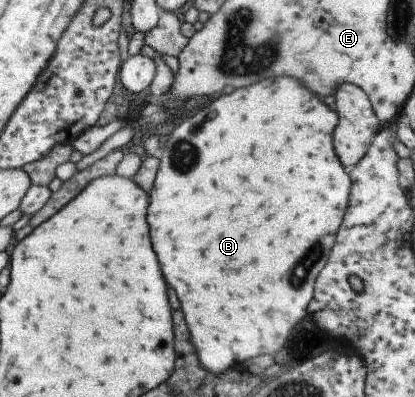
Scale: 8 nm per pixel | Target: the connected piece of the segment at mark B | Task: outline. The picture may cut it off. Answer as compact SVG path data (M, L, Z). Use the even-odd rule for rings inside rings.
M278 77L212 99L204 109L182 120L168 135L155 186L150 193L151 203L147 220L152 229L152 243L156 245L156 253L160 253L160 263L164 265L164 275L168 277L168 285L176 289L182 301L201 364L207 370L219 374L234 368L236 364L243 364L246 359L264 353L274 353L276 357L288 341L292 327L296 327L308 315L310 301L314 299L316 279L330 259L351 199L351 175L346 173L346 167L334 149L334 131L339 128L339 113L336 110L332 111L320 95L304 87L294 77Z

